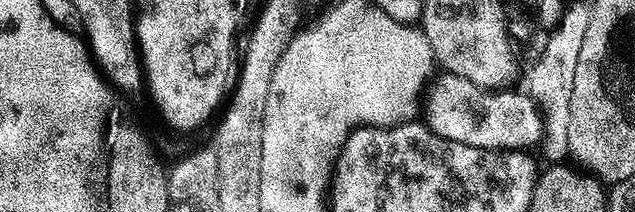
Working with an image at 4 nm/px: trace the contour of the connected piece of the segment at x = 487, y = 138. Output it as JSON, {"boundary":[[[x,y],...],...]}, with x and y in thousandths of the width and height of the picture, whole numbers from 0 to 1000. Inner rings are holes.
{"boundary":[[[693,340],[685,406],[671,425],[672,557],[669,585],[688,637],[709,665],[732,675],[753,703],[816,703],[835,708],[852,656],[852,557],[849,514],[828,434],[781,429],[751,410],[739,373],[726,373],[726,354]]]}

